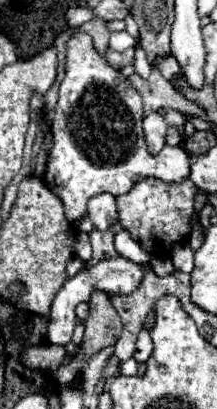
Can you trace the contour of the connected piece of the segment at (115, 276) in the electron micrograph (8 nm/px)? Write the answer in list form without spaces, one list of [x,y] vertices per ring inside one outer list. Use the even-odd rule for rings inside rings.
[[[109,257],[109,259],[99,261],[95,267],[83,269],[75,277],[67,279],[51,303],[51,313],[49,313],[49,323],[47,323],[49,343],[65,345],[71,341],[71,335],[75,329],[75,307],[81,301],[89,301],[89,297],[95,289],[101,289],[105,293],[131,293],[141,283],[145,269],[149,269],[149,265],[137,265],[125,257]]]

